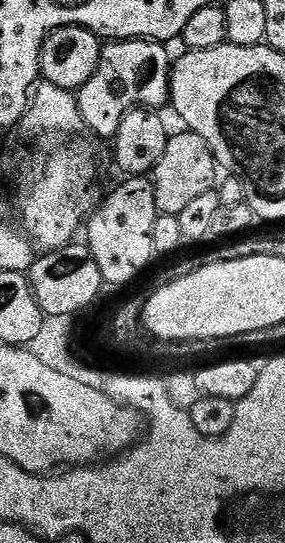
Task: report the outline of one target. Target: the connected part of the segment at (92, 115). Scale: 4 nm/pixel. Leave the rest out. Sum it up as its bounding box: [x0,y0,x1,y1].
[76,40,172,137]

